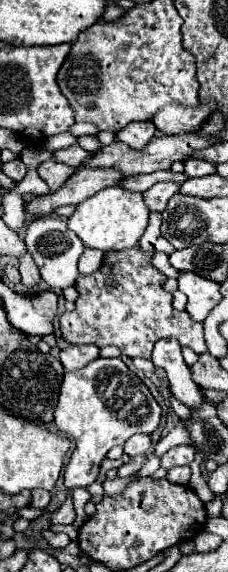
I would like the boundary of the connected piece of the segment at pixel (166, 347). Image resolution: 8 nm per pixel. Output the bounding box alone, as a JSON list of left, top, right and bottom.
[151,339,201,407]

